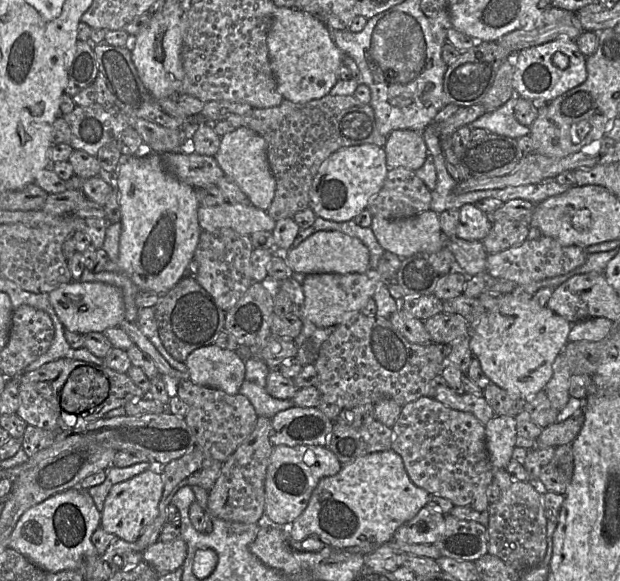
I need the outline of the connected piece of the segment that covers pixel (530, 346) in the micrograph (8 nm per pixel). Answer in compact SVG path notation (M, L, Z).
M516 287L504 294L497 304L471 328L470 349L478 359L483 373L491 383L507 391L511 396L526 402L545 388L553 375L552 364L557 355L568 343L568 334L572 324L547 307L540 306L532 295Z

